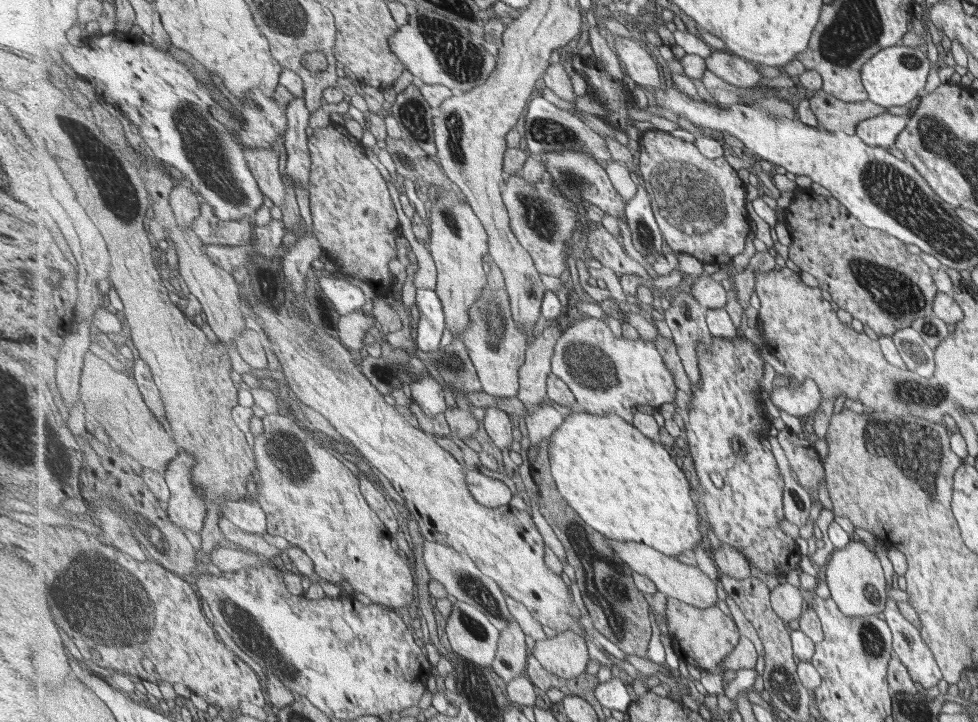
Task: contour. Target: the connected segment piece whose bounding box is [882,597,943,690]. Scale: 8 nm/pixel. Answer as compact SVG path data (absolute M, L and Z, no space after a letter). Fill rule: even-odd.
M887 597L882 614L885 622L892 628L896 657L906 666L913 682L918 682L928 690L938 686L943 674L937 665L934 653L914 627L898 610L897 601Z

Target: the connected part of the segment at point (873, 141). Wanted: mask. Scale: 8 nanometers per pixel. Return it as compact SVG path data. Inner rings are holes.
M886 112L862 121L858 134L868 144L887 149L896 142L904 128L907 128L908 122L907 114L898 116Z

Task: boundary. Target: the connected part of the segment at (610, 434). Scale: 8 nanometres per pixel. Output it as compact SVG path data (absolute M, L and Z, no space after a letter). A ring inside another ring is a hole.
M582 408L575 409L573 411L574 412L571 415L564 418L565 420L562 425L553 432L549 442L549 452L551 454L551 472L556 481L557 488L563 495L563 498L574 509L578 510L578 514L580 514L588 524L591 524L597 531L610 539L646 543L656 548L656 550L660 550L660 552L664 552L664 554L673 557L678 556L679 554L684 554L684 552L688 552L689 550L694 551L697 544L707 547L707 536L703 536L702 532L700 532L700 522L703 523L705 521L704 514L700 515L700 512L698 512L699 502L695 496L694 487L690 485L690 480L688 480L686 472L682 470L681 463L674 452L659 441L652 440L652 438L644 436L644 433L636 427L635 424L629 423L628 420L622 416L618 416L616 414L598 416L587 412Z

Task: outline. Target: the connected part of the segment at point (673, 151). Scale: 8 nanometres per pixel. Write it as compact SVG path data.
M648 130L639 142L638 178L653 196L654 216L666 244L704 262L727 263L748 246L752 219L748 212L748 190L728 156L707 158L694 143L664 130Z

